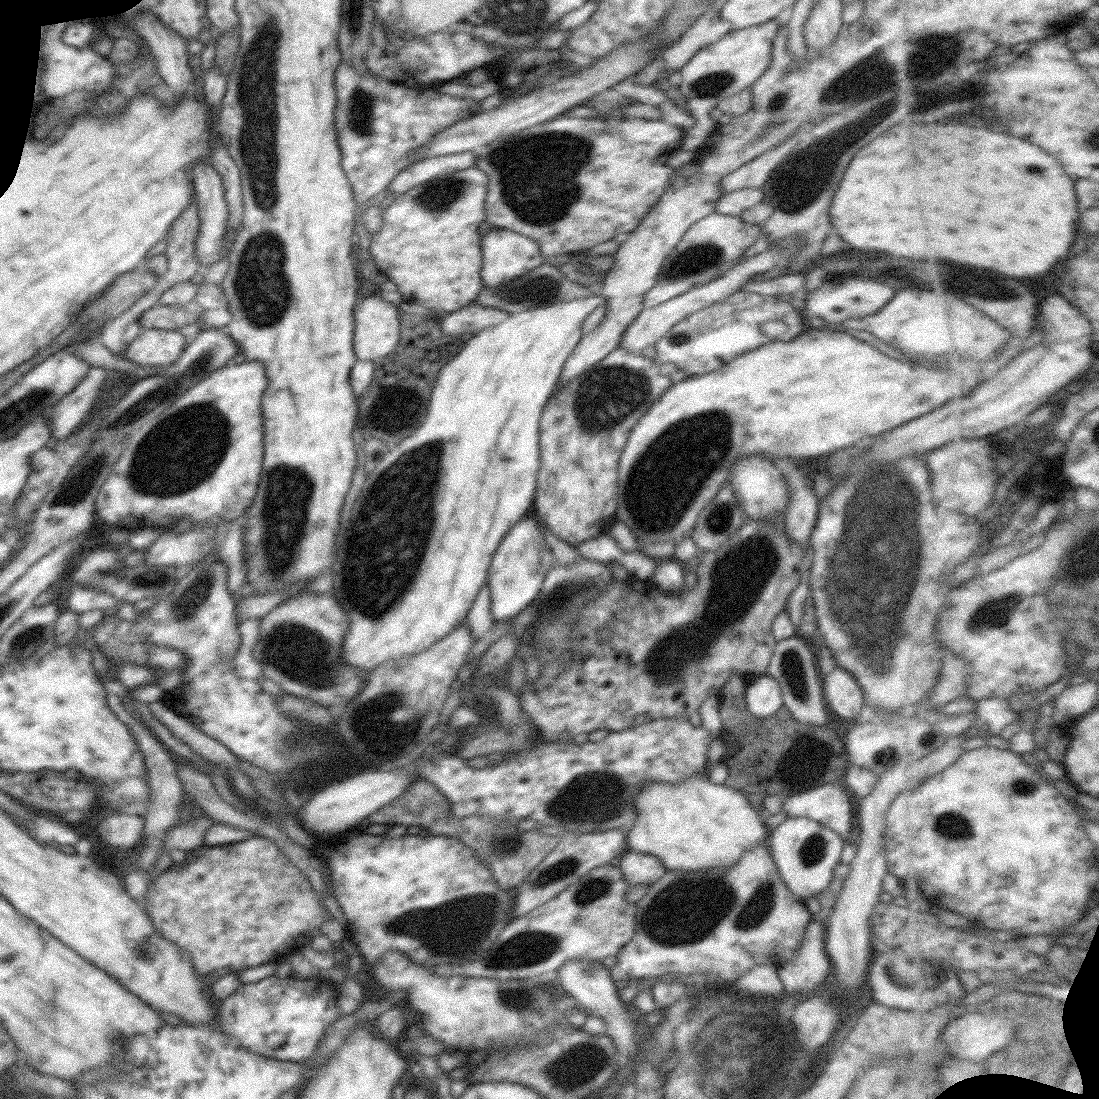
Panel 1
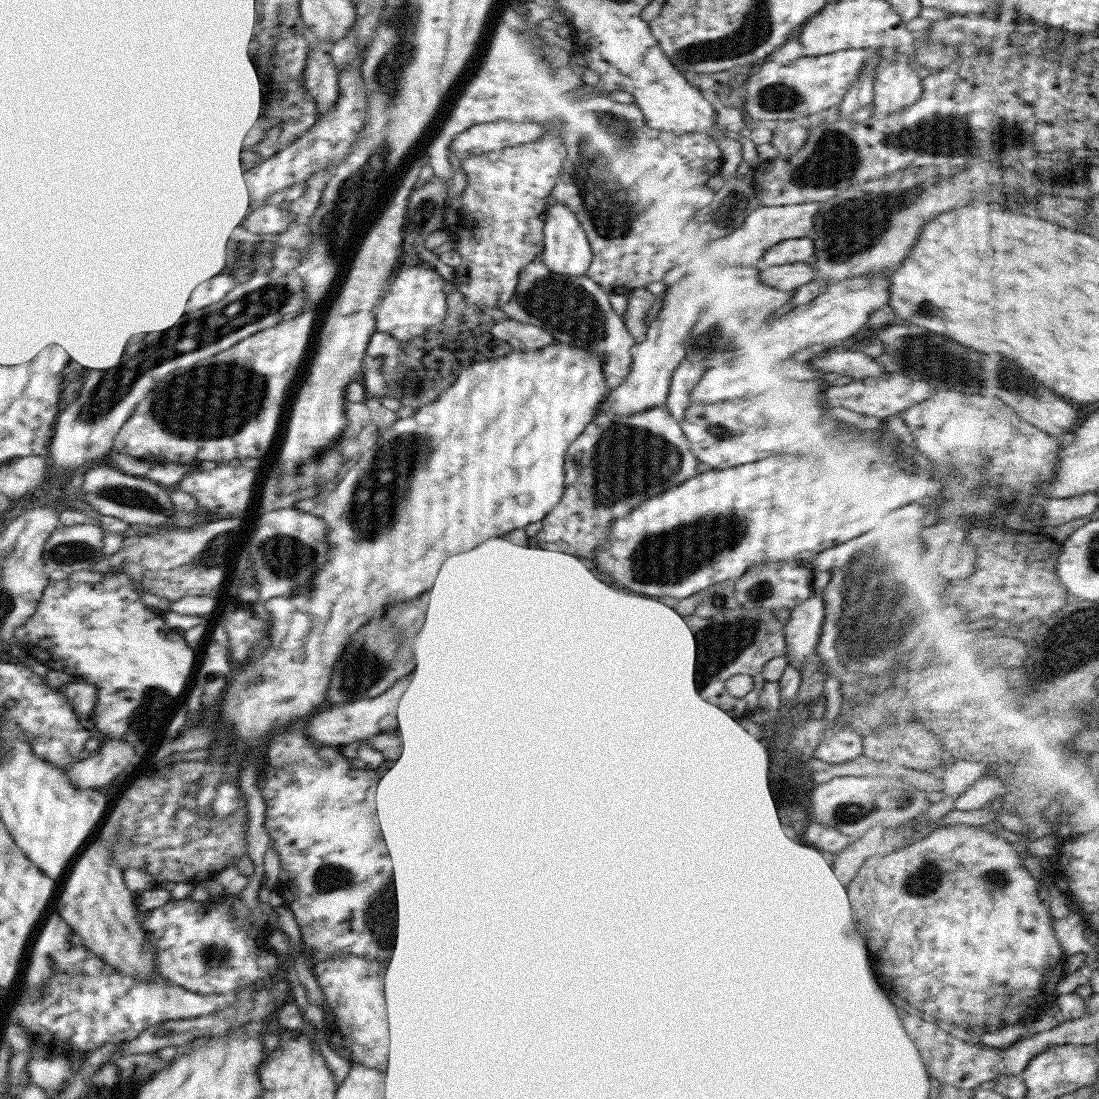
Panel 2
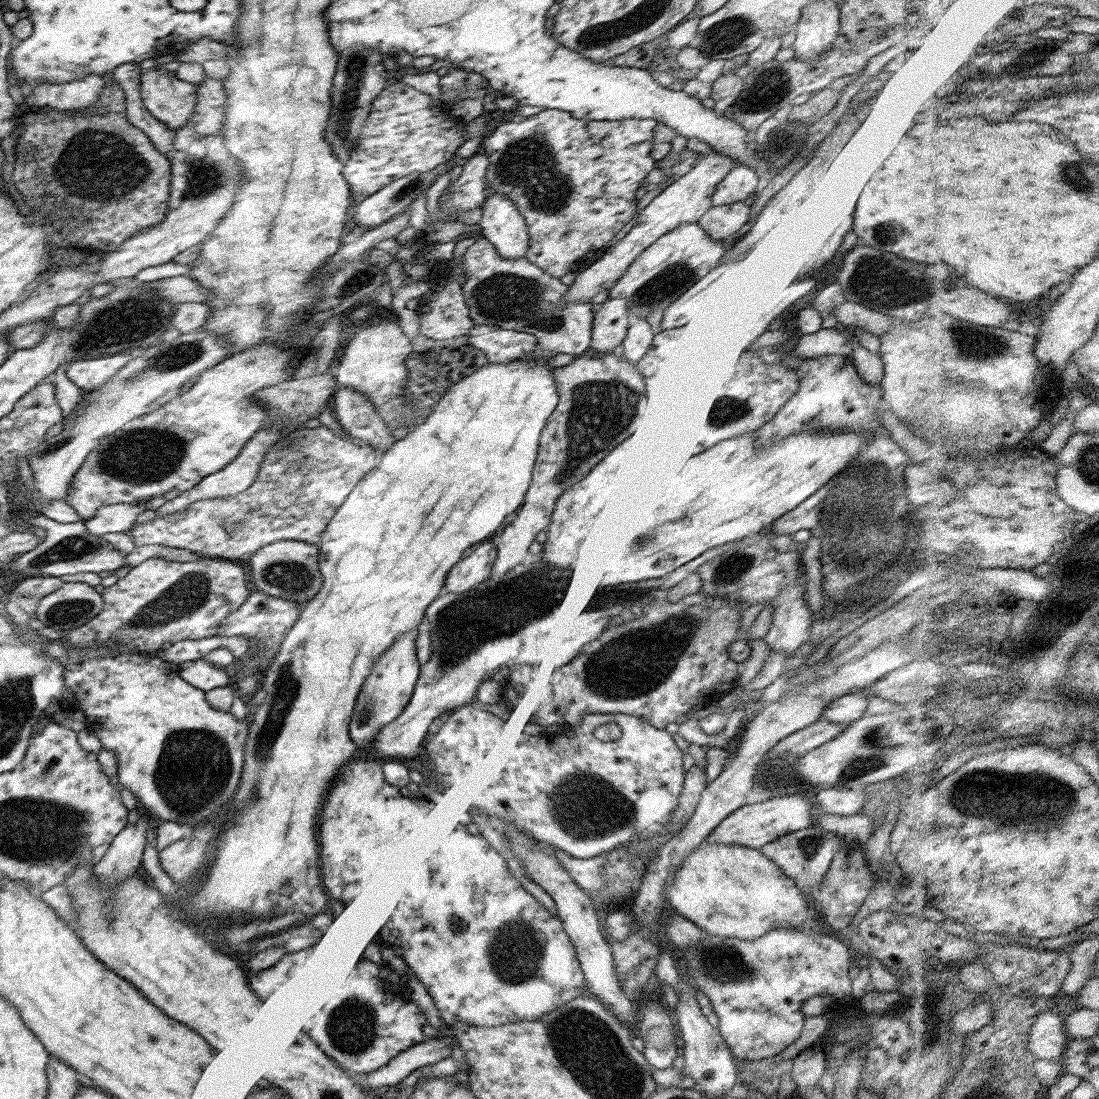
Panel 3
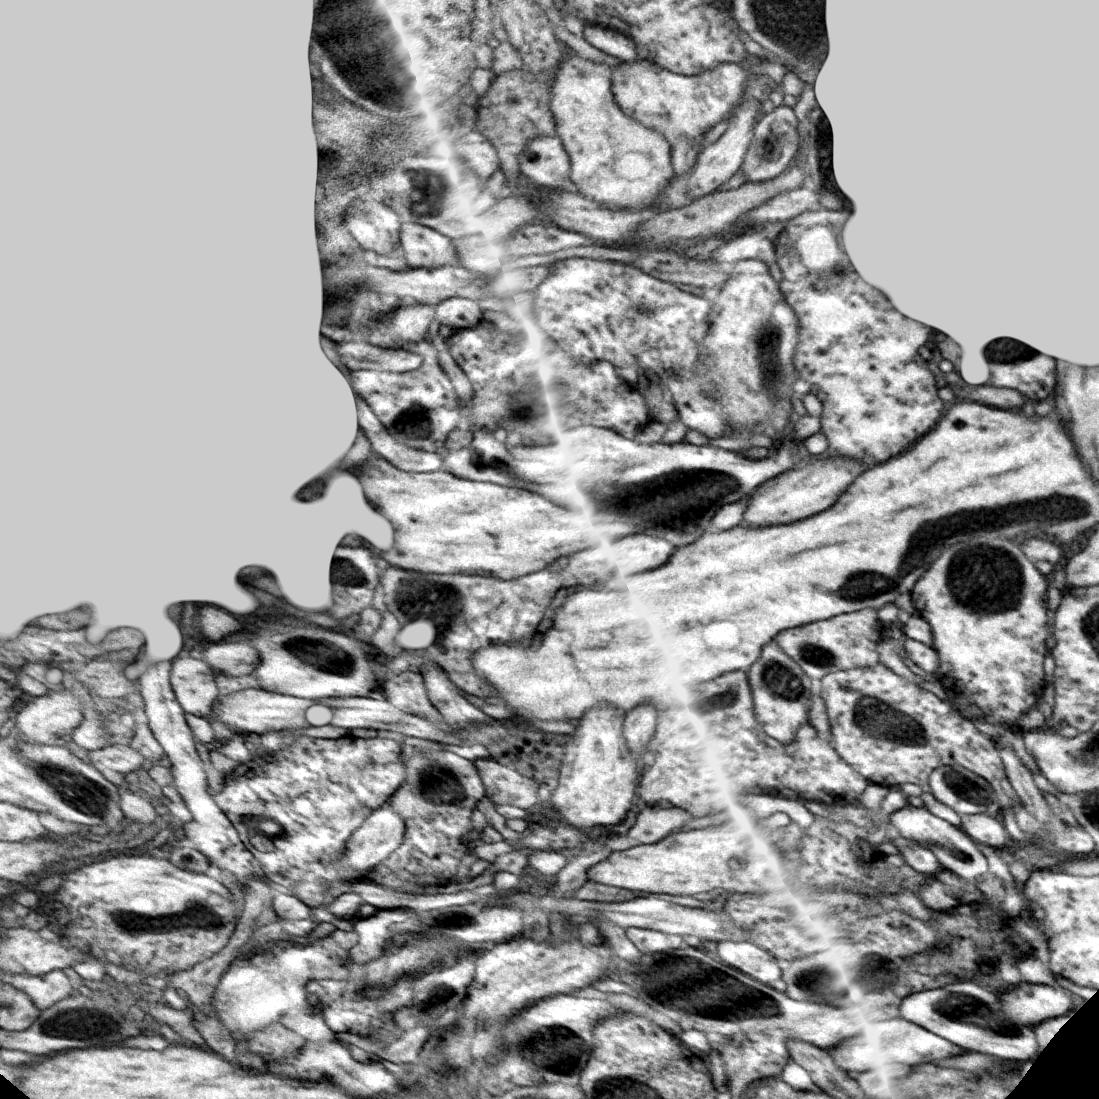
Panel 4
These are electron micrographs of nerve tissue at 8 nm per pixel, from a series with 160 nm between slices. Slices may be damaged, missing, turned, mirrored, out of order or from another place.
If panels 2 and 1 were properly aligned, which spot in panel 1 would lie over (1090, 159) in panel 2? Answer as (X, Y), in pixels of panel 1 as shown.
(990, 65)

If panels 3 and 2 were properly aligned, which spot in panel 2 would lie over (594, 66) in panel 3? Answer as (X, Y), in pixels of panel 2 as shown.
(674, 81)

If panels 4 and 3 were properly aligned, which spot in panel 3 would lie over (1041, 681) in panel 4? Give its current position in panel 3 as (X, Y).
(100, 737)

